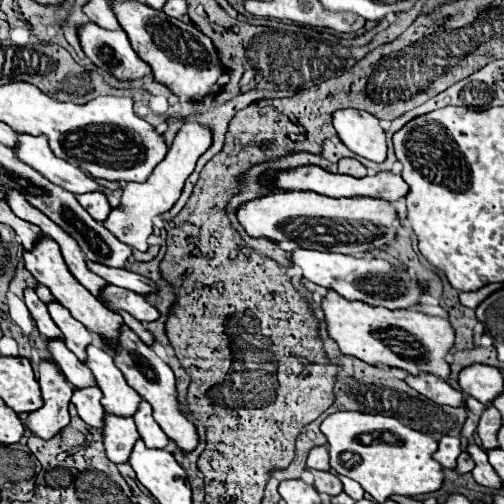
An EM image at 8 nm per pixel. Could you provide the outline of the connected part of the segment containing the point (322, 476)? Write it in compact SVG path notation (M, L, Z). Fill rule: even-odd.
M312 471L314 475L314 489L318 493L326 493L330 497L342 493L342 483L334 473L324 473L324 471Z

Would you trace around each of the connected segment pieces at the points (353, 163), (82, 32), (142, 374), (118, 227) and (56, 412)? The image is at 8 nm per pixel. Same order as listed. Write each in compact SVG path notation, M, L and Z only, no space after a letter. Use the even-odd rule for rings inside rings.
M340 159L340 161L338 161L338 173L352 175L352 177L358 177L358 179L368 175L366 167L364 167L360 161L356 161L356 159Z
M90 21L78 25L76 33L86 57L96 67L110 71L116 79L140 79L152 73L152 69L134 53L124 31L108 31Z
M128 325L122 327L122 335L120 335L120 345L116 349L108 349L108 353L114 357L116 367L122 371L122 375L126 377L128 385L144 399L152 405L154 409L154 419L156 423L162 427L162 431L168 435L168 439L172 439L178 449L182 449L184 453L190 453L196 449L198 445L198 433L194 423L190 423L184 413L180 411L178 405L178 391L176 391L176 379L172 369L148 347L140 341L140 337L136 337L136 333L132 333L132 329L128 329Z
M184 123L176 137L172 147L168 149L168 155L164 157L164 161L160 161L152 175L142 181L142 183L128 183L124 187L124 193L120 197L120 207L114 209L108 219L104 221L104 227L108 231L112 231L122 243L138 249L138 251L146 251L148 243L146 239L152 235L152 219L156 215L162 215L166 211L172 209L172 205L178 201L184 181L190 177L190 173L194 171L196 161L200 159L200 155L204 155L208 151L208 147L212 145L212 129L200 123Z
M42 359L38 367L38 383L42 387L44 407L28 415L28 427L42 439L52 439L70 423L68 405L74 387L68 385L66 377L54 361Z

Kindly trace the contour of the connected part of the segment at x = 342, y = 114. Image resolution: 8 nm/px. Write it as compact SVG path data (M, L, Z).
M340 109L334 113L334 129L340 141L358 157L374 163L386 159L386 133L374 115L356 109Z

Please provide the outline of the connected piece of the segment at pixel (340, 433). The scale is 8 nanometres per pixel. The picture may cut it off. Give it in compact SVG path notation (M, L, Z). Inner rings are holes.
M338 411L322 421L320 431L328 441L332 471L360 483L378 503L384 503L392 495L418 497L442 487L444 469L432 457L438 443L430 435L402 425L398 419L378 413Z

